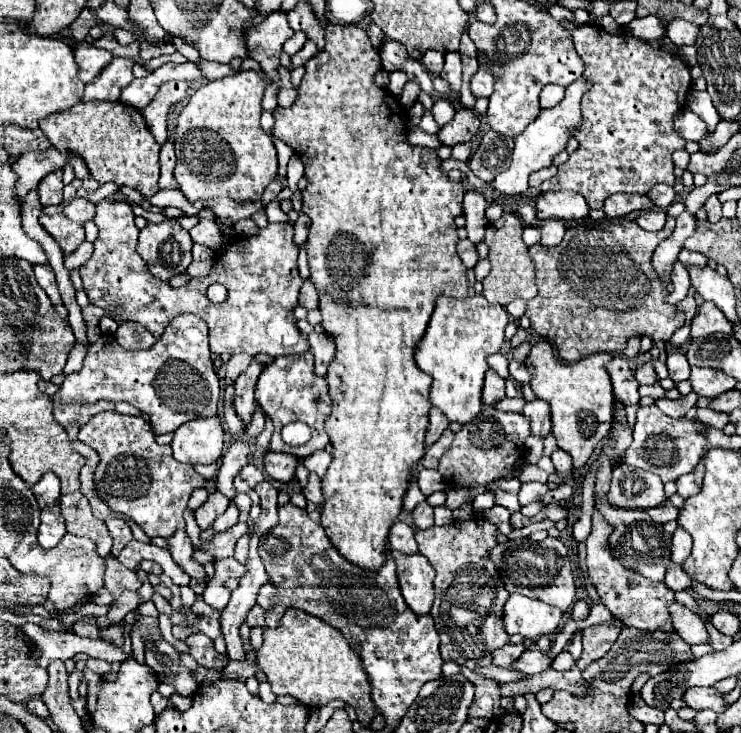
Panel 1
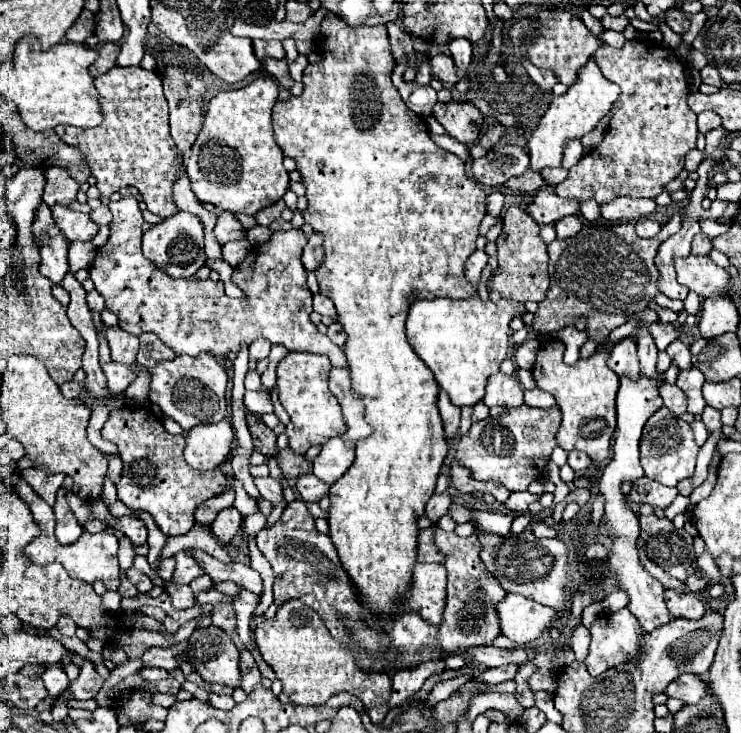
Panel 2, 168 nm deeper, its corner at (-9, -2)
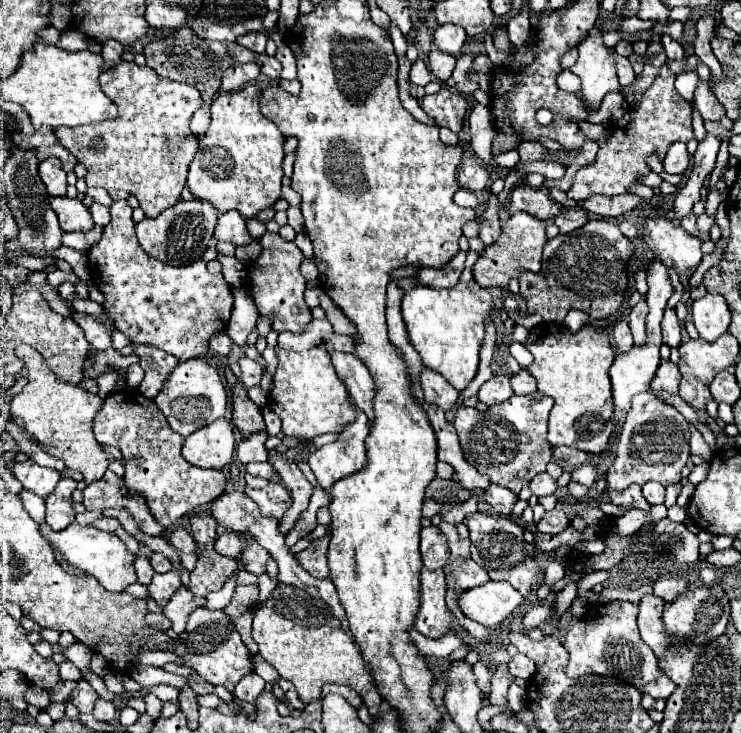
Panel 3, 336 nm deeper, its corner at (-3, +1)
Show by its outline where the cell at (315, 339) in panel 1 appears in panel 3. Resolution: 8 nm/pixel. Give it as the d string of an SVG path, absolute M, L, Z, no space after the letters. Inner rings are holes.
M356 409L356 421L346 425L334 443L316 449L308 457L308 465L322 489L330 489L338 479L356 473L366 465L364 439L368 431L368 417Z

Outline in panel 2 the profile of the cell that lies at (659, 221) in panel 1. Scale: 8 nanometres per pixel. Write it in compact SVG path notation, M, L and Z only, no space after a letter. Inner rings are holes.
M636 220L634 228L636 228L636 234L640 234L640 238L648 238L648 236L656 236L662 226L652 220L640 220L640 222Z

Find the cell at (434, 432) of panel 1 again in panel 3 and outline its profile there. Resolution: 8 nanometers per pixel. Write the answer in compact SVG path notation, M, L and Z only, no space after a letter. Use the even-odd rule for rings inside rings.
M422 369L420 385L424 391L426 405L436 405L444 413L448 413L458 401L458 391L450 387L450 383L446 383L446 379L442 379L442 375L432 369Z

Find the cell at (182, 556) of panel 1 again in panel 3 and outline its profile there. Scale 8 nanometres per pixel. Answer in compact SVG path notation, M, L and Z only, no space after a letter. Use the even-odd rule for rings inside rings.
M172 567L168 573L164 575L154 575L152 583L148 585L148 593L150 597L158 603L158 605L166 605L168 599L172 597L172 593L180 587L180 571L176 567Z

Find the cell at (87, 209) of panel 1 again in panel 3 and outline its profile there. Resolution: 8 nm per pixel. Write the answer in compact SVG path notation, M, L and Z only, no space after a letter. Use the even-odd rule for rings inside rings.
M94 203L94 205L90 207L90 213L92 213L92 219L94 219L94 223L96 223L96 225L106 227L106 225L110 223L110 213L108 213L108 207Z

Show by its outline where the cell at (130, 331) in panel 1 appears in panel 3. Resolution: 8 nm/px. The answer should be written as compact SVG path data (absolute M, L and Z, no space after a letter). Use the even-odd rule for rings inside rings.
M136 345L134 351L140 359L140 367L144 369L146 377L140 383L138 391L148 397L154 399L160 391L160 387L164 385L166 377L172 373L172 369L178 365L178 359L174 355L166 355L164 351L158 351L156 347L150 345Z

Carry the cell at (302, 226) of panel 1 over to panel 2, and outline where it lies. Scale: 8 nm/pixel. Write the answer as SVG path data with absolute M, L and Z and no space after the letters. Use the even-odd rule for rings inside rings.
M312 234L306 248L304 248L304 256L302 256L304 268L308 272L318 270L318 266L324 262L324 248L322 248L322 236L320 234Z

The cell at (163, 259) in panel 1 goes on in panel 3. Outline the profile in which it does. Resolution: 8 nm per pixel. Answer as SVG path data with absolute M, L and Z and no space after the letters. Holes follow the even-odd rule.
M180 201L174 207L168 207L154 219L142 219L136 223L136 235L142 249L162 263L168 265L190 265L202 257L208 243L212 241L216 227L218 211L206 201Z

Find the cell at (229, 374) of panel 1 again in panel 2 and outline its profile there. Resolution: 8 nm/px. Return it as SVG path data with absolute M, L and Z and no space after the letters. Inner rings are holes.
M256 340L256 342L252 342L250 344L250 358L252 360L262 360L262 358L266 358L268 356L268 352L270 352L270 348L272 348L272 344L268 342L268 340Z

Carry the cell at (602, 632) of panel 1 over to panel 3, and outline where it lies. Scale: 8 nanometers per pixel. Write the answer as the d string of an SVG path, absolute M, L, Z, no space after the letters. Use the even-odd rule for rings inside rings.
M612 601L594 605L582 619L578 619L572 625L572 629L564 637L562 645L570 653L566 675L568 677L580 677L588 673L612 675L638 687L642 693L648 693L656 699L660 697L668 699L674 693L676 683L660 671L654 651L650 651L650 647L642 643L636 627L636 615L638 615L638 603L630 601Z

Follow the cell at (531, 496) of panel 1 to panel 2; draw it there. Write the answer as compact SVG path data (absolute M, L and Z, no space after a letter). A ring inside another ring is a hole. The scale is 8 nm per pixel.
M512 492L510 498L504 502L504 506L506 506L508 510L512 510L512 512L524 514L524 512L528 512L528 504L534 502L534 500L538 500L538 498L540 498L540 496L534 496L534 494L530 494L530 492Z

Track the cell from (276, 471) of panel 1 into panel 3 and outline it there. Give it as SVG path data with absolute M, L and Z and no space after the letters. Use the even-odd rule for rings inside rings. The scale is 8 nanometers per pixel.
M236 383L232 389L232 423L238 427L242 437L250 437L258 431L264 431L264 419L256 403L246 395L246 387Z

